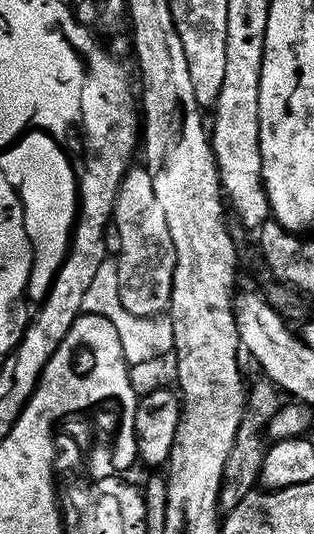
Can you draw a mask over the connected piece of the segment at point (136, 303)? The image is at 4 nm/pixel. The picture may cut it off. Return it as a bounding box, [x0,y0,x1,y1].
[111,166,177,319]

